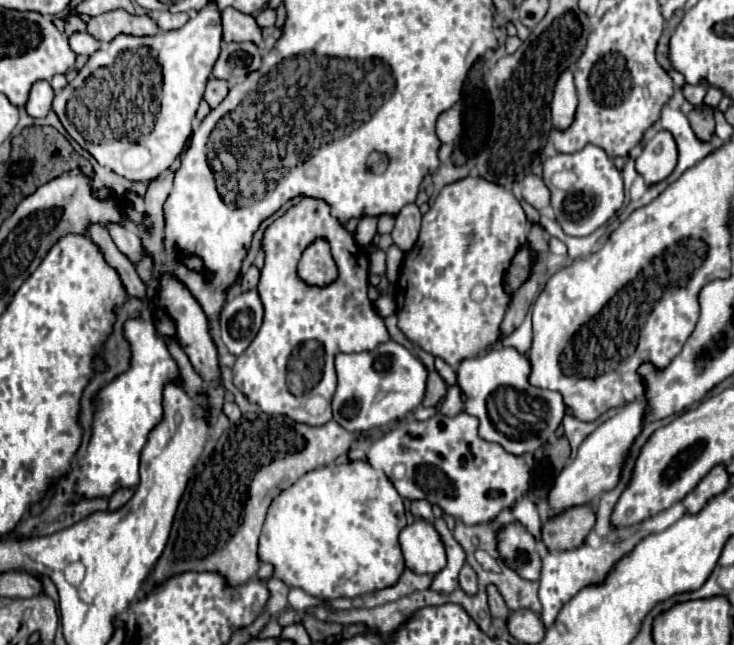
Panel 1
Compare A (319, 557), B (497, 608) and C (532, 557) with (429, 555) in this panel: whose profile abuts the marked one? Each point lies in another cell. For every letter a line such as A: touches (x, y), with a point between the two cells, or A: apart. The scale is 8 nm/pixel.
A: touches (400, 547)
B: apart
C: apart

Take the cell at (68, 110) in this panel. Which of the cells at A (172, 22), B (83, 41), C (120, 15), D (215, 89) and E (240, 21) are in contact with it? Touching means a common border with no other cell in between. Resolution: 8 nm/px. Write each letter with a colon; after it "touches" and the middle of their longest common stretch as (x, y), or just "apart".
A: touches (177, 28)
B: touches (96, 51)
C: touches (117, 36)
D: touches (204, 86)
E: touches (221, 26)

